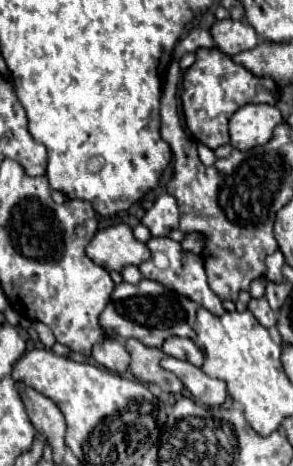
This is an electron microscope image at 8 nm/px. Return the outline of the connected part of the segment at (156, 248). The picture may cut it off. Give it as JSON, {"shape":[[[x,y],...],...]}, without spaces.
{"shape":[[[151,238],[147,246],[149,246],[151,254],[163,252],[163,254],[167,256],[167,260],[169,260],[169,266],[167,266],[165,270],[159,270],[159,268],[153,264],[153,260],[139,264],[139,270],[141,270],[141,274],[143,274],[145,278],[155,280],[155,282],[163,284],[165,288],[171,288],[173,292],[179,292],[181,296],[187,296],[189,300],[195,300],[195,304],[207,308],[207,310],[209,310],[211,314],[215,314],[215,316],[221,316],[221,314],[225,312],[225,308],[223,308],[219,296],[217,296],[217,294],[209,288],[209,284],[207,284],[207,276],[205,276],[205,270],[203,270],[203,260],[201,260],[201,256],[195,256],[195,254],[191,254],[191,252],[181,250],[181,246],[179,246],[179,244],[173,244],[173,240],[169,240],[169,238]]]}

